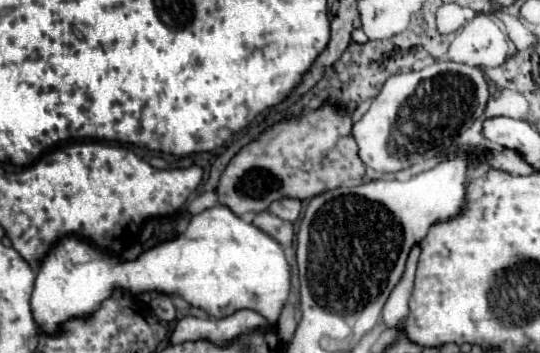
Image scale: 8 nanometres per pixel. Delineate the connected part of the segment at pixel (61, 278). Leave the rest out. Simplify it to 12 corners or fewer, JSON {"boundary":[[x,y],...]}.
{"boundary":[[227,207],[127,261],[63,237],[41,259],[39,333],[115,289],[277,323],[281,245]]}

